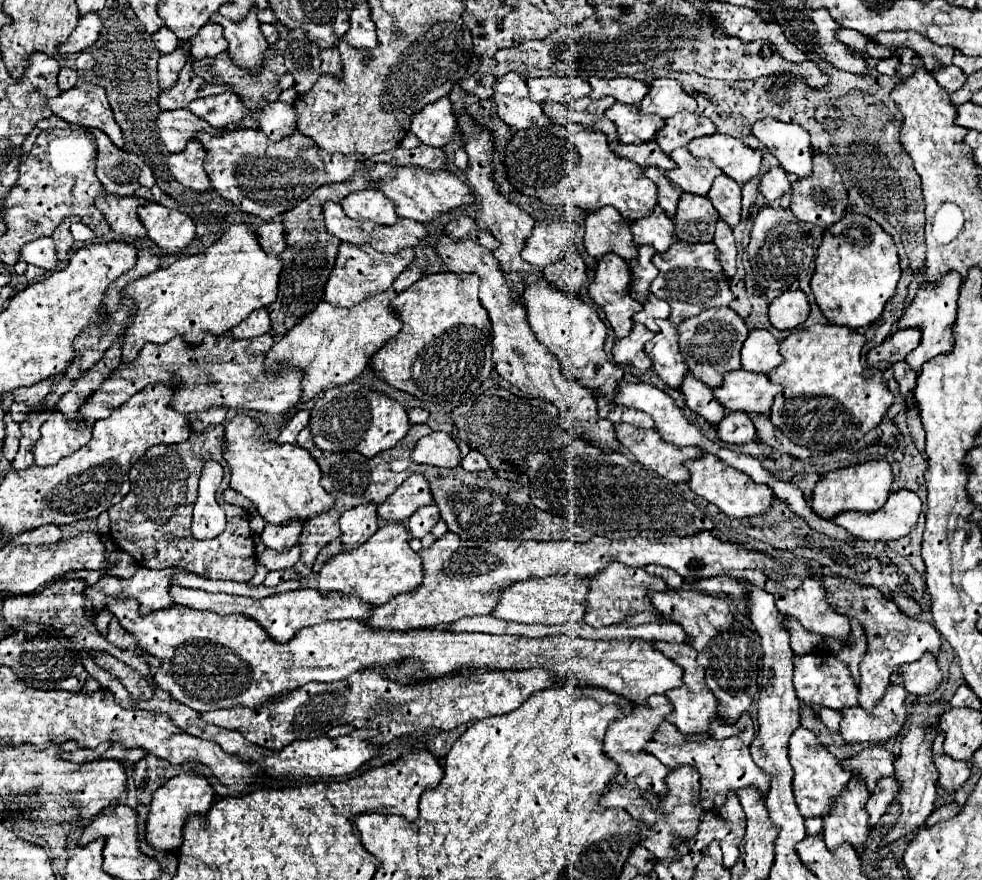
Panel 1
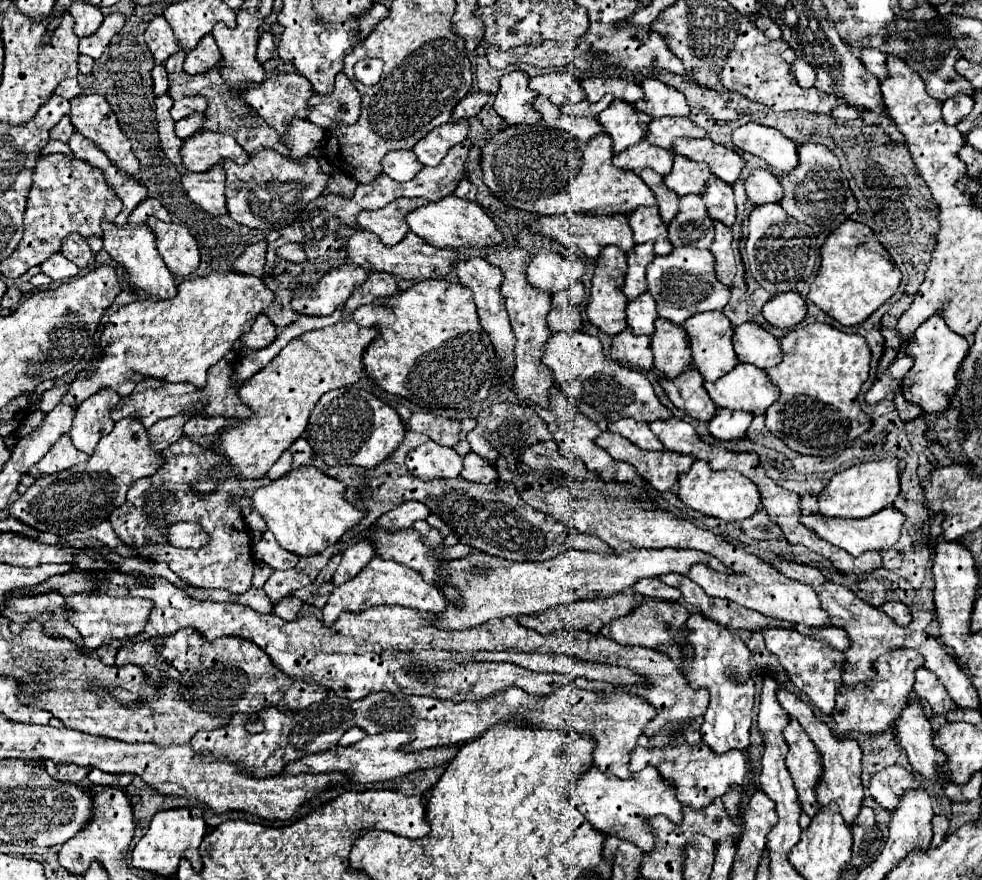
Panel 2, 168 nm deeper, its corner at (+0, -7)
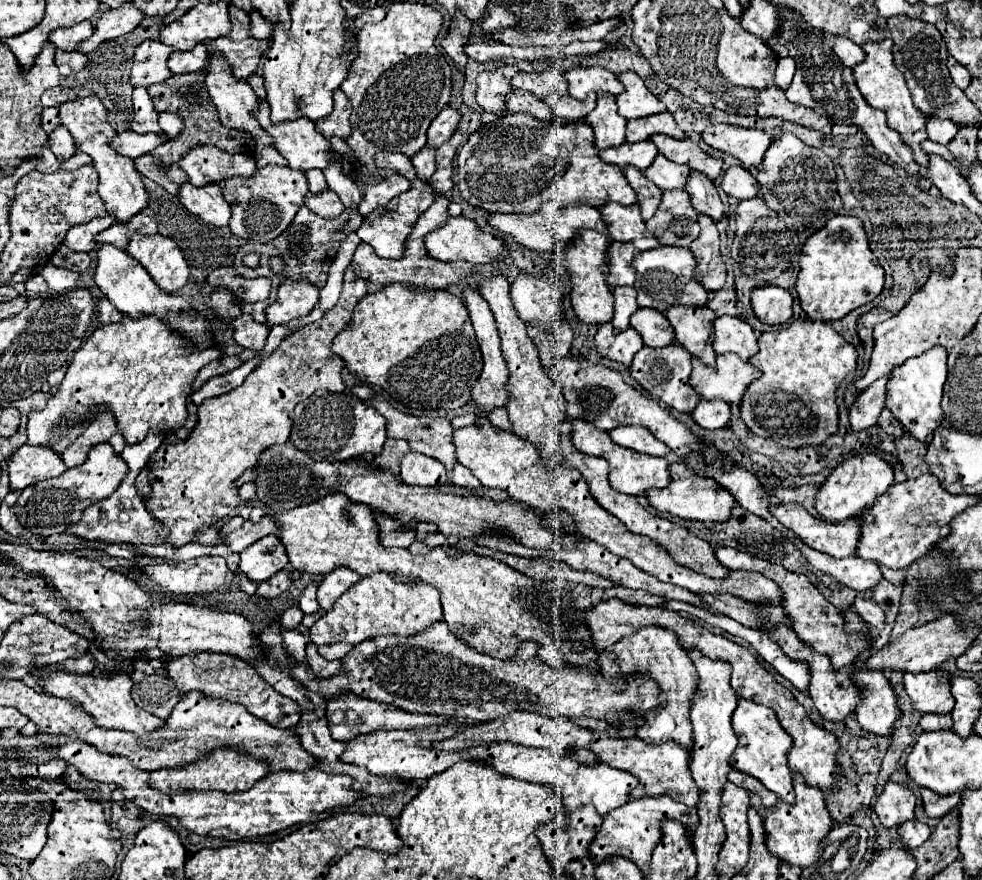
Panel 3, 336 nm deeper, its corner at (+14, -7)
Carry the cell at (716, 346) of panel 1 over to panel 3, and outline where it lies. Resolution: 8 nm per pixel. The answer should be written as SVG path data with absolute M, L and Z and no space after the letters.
M678 305L666 311L670 325L674 327L676 341L704 365L714 367L716 353L712 349L714 341L714 311L706 305L702 307L684 307Z

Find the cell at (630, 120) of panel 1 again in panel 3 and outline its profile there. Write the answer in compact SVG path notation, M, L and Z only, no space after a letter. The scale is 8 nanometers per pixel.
M600 91L596 107L584 119L594 129L598 149L616 147L626 141L626 119L618 115L614 95Z

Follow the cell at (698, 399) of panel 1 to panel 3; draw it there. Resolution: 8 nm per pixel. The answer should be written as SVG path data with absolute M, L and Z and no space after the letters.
M678 343L668 345L666 349L650 349L650 347L642 347L632 365L630 365L630 373L632 377L658 401L662 401L666 407L676 409L680 413L692 413L694 407L698 405L700 397L698 393L694 393L694 389L688 383L692 371L692 357L690 353L686 353L686 349L682 349Z

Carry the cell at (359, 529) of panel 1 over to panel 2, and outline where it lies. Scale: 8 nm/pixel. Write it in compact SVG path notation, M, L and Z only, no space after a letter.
M364 539L356 541L350 549L342 553L342 563L332 579L334 587L340 587L346 581L350 581L352 577L356 577L356 573L360 573L360 569L364 569L364 565L368 565L372 557L374 557L374 547Z

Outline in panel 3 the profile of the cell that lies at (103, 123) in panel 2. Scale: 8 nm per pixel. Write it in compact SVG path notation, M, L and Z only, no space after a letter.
M84 97L76 101L68 101L58 107L60 109L60 123L72 133L78 151L90 155L96 171L98 171L98 195L102 197L110 215L116 215L118 221L128 221L132 215L140 213L146 207L146 191L138 171L134 169L134 161L130 157L120 155L110 147L116 131L108 123L108 113L98 97Z

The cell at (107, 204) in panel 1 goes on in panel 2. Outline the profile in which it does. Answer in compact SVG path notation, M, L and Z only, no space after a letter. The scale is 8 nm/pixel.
M102 223L102 241L104 249L108 255L126 271L126 283L132 291L138 293L140 299L152 297L154 301L158 299L168 299L176 295L176 281L174 275L166 269L156 245L152 231L148 225L130 225L126 223L124 227L116 227L114 223Z

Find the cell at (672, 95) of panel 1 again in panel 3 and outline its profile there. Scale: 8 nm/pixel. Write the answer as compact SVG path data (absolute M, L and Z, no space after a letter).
M632 71L622 73L620 81L626 87L626 91L618 95L616 101L618 101L618 113L624 119L640 119L640 117L648 117L648 115L666 111L666 105L662 105L662 101L658 101L648 91L644 81L636 73Z

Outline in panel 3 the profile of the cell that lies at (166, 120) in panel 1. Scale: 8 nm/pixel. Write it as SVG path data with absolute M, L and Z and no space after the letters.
M214 145L192 147L178 165L192 185L206 185L208 181L220 183L234 175L250 177L256 169L252 157L244 153L226 153Z

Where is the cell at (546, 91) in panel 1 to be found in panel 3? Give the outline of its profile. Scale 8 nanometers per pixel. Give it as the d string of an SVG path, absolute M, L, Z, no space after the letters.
M546 69L542 73L518 73L510 83L516 89L526 89L526 91L534 93L538 99L544 99L550 93L568 95L566 81L564 81L562 73L556 69Z

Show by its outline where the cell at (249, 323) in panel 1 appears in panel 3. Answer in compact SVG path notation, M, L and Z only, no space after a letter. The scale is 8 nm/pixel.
M250 315L238 317L238 319L232 323L232 327L234 327L234 341L236 341L240 347L248 347L248 349L260 351L262 345L266 343L268 327L256 323Z

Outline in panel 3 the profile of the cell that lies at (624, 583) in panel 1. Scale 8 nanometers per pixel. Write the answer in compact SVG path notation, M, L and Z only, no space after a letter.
M646 625L636 629L632 635L622 637L618 643L614 643L608 649L598 651L598 663L602 665L602 673L606 677L624 677L636 671L650 673L656 677L662 693L660 693L660 707L654 713L648 713L644 719L646 723L638 727L638 737L646 743L664 743L668 739L674 739L690 749L692 745L692 725L688 719L690 699L696 691L696 669L686 651L682 649L682 643L676 633L670 629L658 627L658 625Z

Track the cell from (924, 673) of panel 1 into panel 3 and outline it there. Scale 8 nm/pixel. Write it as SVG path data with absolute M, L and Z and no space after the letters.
M904 673L904 687L912 707L920 713L950 713L954 697L946 681L946 673Z

